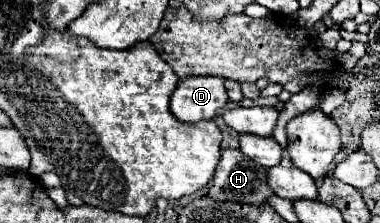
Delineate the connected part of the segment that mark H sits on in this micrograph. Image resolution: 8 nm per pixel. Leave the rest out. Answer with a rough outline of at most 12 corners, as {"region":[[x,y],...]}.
{"region":[[227,148],[207,194],[261,206],[273,196],[265,168]]}

